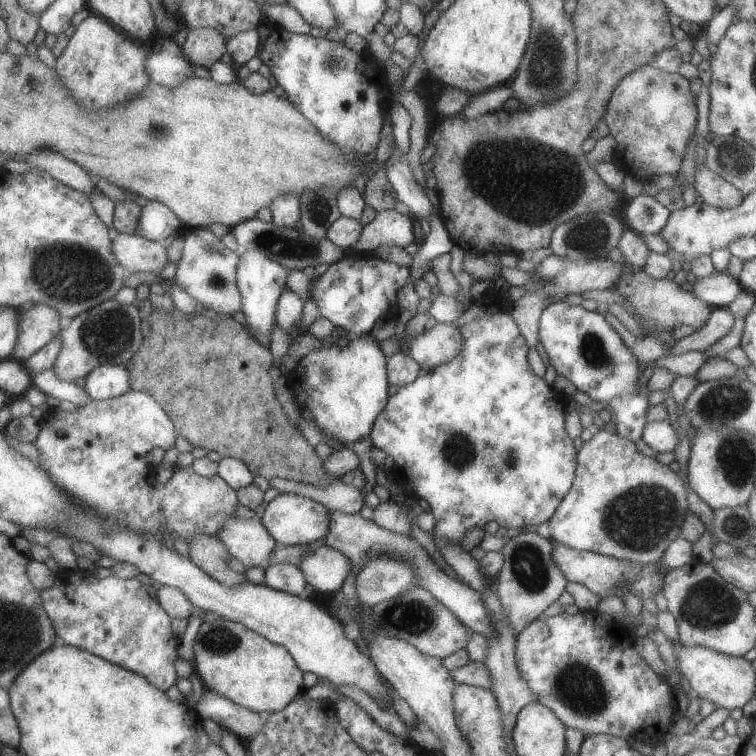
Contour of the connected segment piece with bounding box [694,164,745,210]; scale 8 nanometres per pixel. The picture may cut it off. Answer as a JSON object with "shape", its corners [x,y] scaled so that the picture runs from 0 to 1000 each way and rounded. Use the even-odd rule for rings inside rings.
{"shape":[[[934,217],[922,220],[918,234],[919,250],[934,270],[960,278],[974,275],[984,265],[984,257],[974,246],[934,222]]]}

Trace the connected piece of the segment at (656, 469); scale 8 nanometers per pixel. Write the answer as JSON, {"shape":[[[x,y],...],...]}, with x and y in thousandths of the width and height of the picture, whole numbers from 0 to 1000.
{"shape":[[[791,570],[780,581],[780,585],[771,585],[770,593],[763,598],[763,618],[757,646],[754,646],[751,653],[746,656],[743,667],[738,668],[738,675],[733,677],[730,685],[725,689],[725,696],[728,696],[729,701],[728,713],[733,714],[733,717],[741,717],[741,720],[749,720],[749,722],[754,722],[754,725],[788,730],[816,738],[817,741],[824,741],[825,743],[833,743],[833,746],[865,746],[876,741],[876,735],[878,735],[878,730],[881,730],[881,725],[884,725],[884,720],[892,717],[894,712],[899,712],[902,696],[905,696],[905,688],[907,688],[907,680],[910,680],[911,676],[907,635],[902,635],[899,630],[896,630],[885,615],[876,614],[876,611],[866,606],[853,603],[844,595],[840,585],[824,581],[819,574]]]}

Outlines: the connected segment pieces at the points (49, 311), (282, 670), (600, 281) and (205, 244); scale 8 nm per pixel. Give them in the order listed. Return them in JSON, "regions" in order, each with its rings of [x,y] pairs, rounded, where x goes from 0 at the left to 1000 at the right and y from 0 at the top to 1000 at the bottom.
{"regions":[[[[46,401],[26,407],[24,421],[24,452],[16,474],[25,478],[37,476],[66,450],[77,446],[86,427],[73,407]]],[[[288,817],[267,823],[257,852],[258,892],[272,913],[280,913],[312,931],[351,947],[378,937],[389,923],[406,913],[401,902],[401,889],[392,881],[389,870],[377,856],[357,849],[340,836],[328,833],[315,823]]],[[[728,337],[714,347],[701,362],[709,368],[704,376],[693,378],[694,389],[685,397],[671,401],[669,410],[685,430],[693,450],[696,450],[700,460],[709,460],[714,452],[713,447],[713,429],[714,418],[722,405],[720,398],[733,396],[734,399],[743,398],[755,389],[772,389],[778,385],[802,384],[802,381],[811,381],[815,373],[823,370],[825,362],[833,362],[840,357],[828,345],[812,347],[812,343],[788,341],[780,347],[759,347],[753,341],[738,341],[738,339]]],[[[275,302],[254,304],[243,315],[231,373],[254,394],[259,394],[276,409],[283,409],[283,413],[295,417],[310,415],[320,407],[320,392],[312,376],[316,337],[316,332],[302,329],[294,321],[294,316],[278,307]]]]}

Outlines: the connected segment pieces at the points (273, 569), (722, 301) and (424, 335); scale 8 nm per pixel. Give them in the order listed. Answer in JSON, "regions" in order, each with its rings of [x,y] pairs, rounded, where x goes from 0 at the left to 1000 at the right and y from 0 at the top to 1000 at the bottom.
{"regions":[[[[384,745],[360,746],[351,751],[349,770],[357,778],[385,787],[399,786],[406,770],[396,750]]],[[[947,358],[939,365],[923,366],[915,381],[915,389],[944,407],[962,407],[981,386],[987,386],[987,384],[976,373],[976,368],[952,358]]],[[[577,427],[571,437],[561,437],[542,450],[538,467],[556,484],[573,488],[595,479],[614,460],[614,447],[603,429]]]]}

